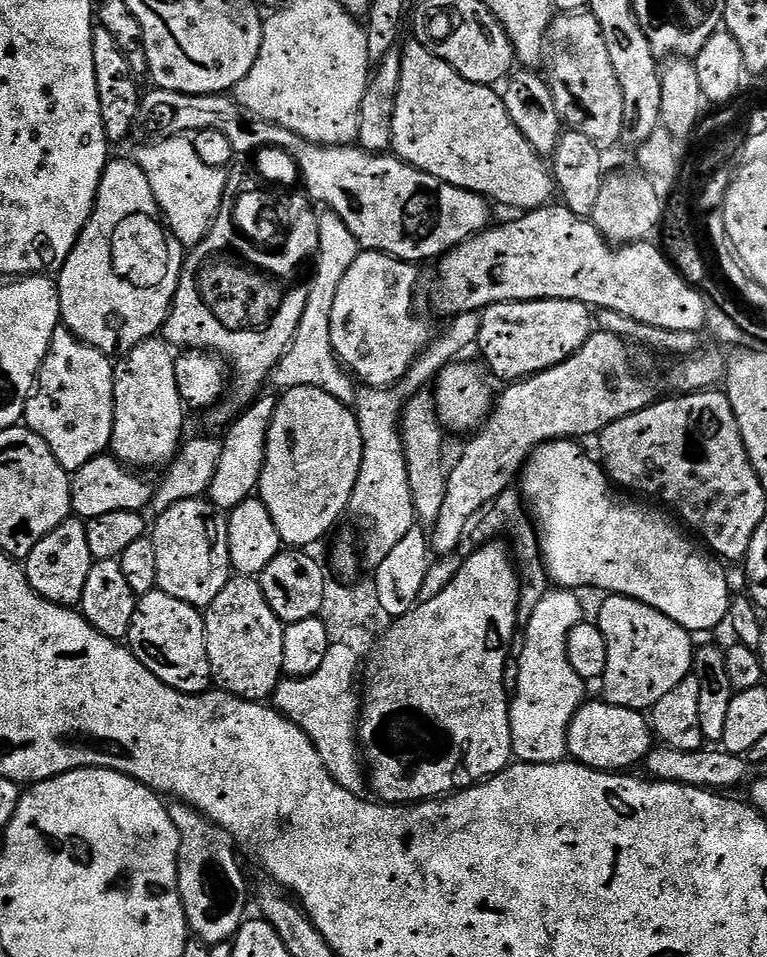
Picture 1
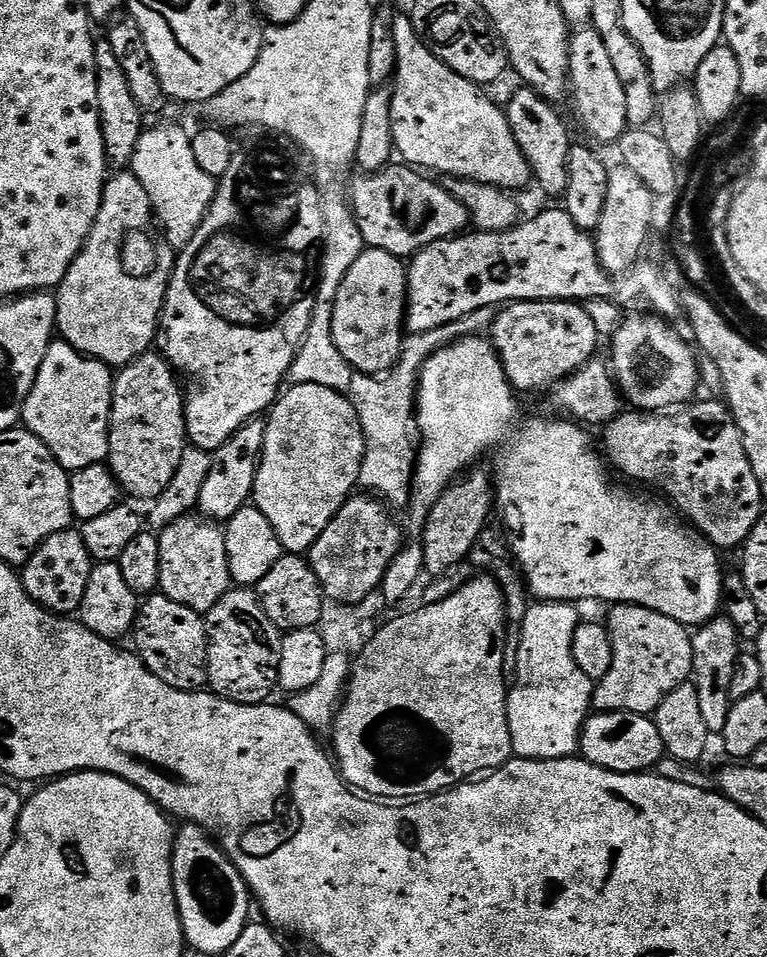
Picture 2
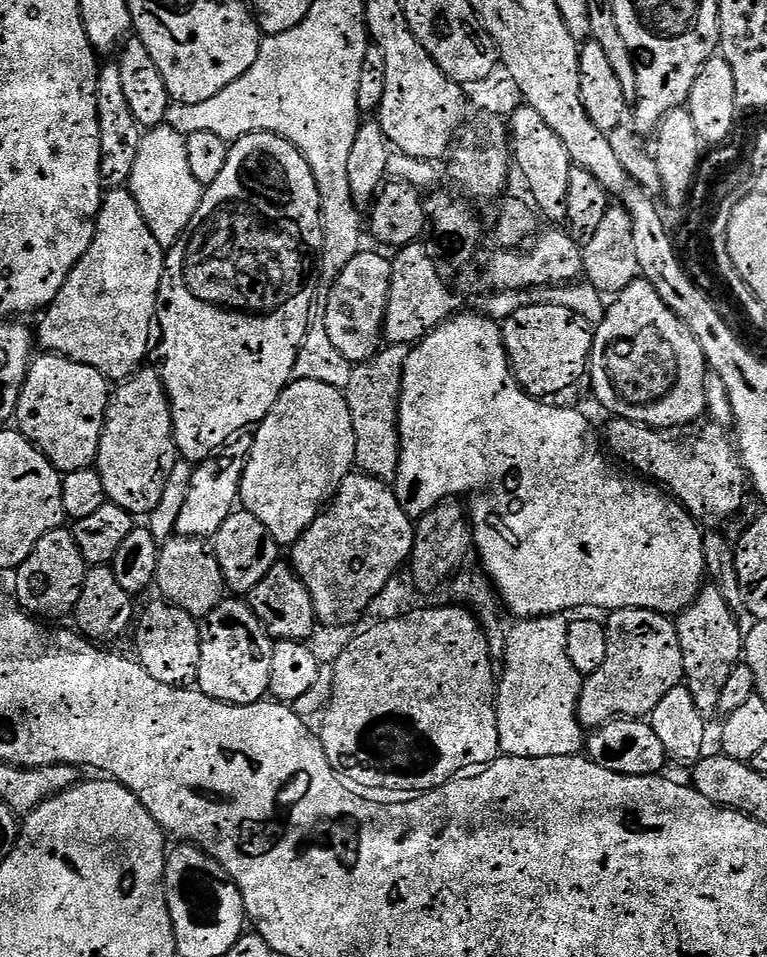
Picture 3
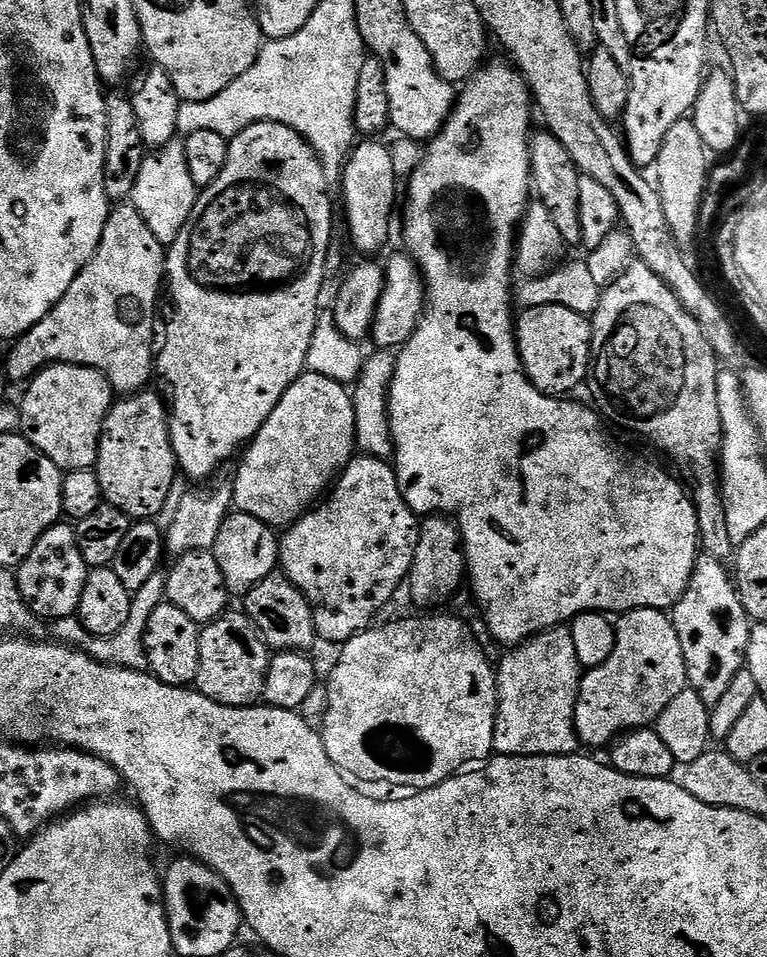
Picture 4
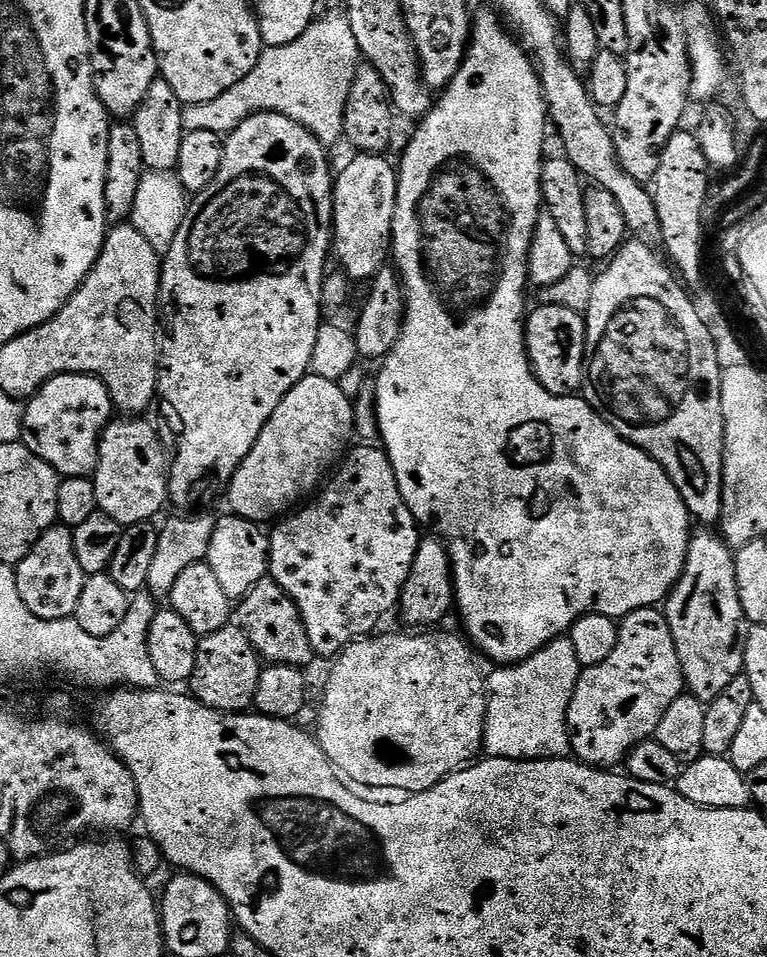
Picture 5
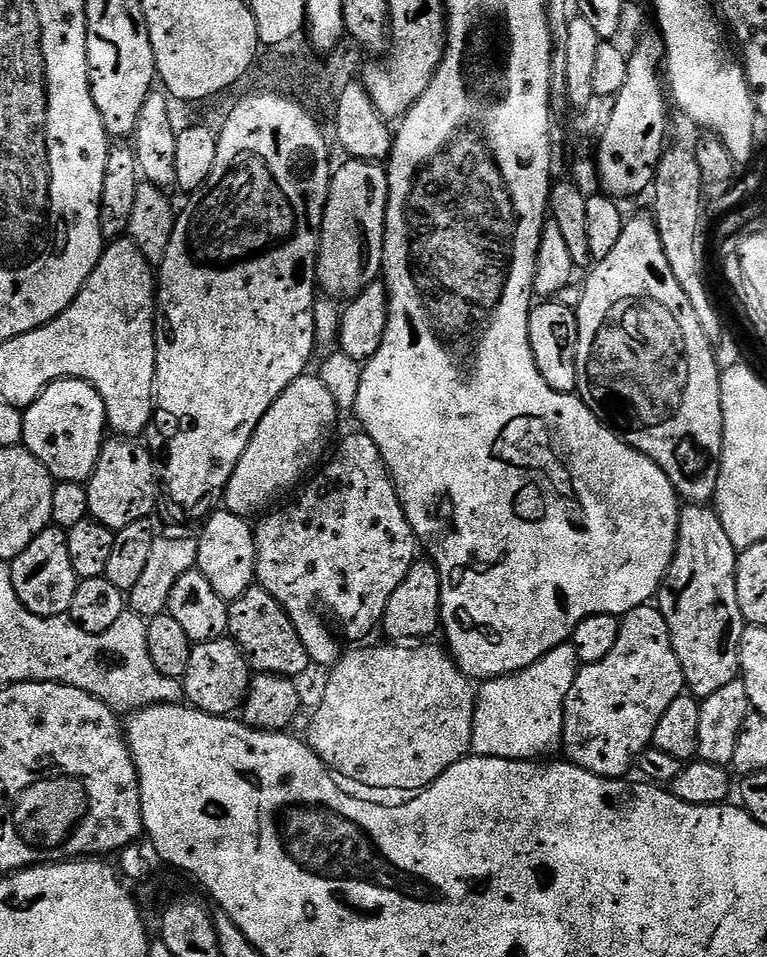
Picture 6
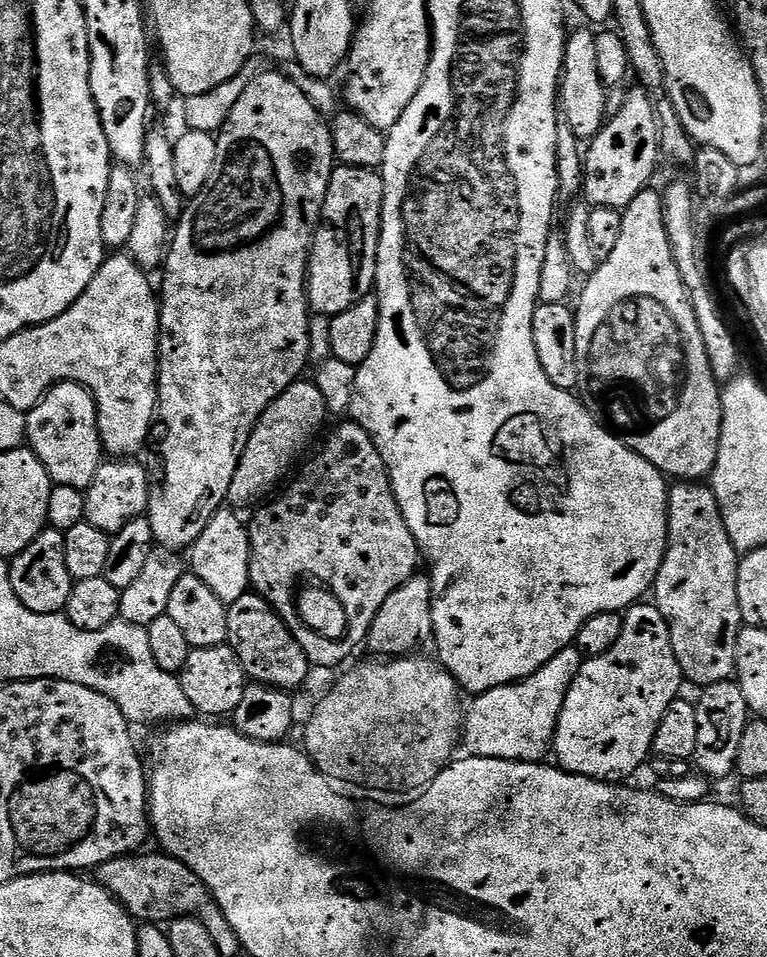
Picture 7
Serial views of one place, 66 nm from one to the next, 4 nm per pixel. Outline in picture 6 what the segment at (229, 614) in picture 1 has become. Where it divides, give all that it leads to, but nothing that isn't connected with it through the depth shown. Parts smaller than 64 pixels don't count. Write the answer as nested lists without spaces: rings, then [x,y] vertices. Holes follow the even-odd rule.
[[[225,638],[202,642],[193,647],[190,666],[186,666],[186,674],[182,677],[183,699],[199,712],[231,717],[243,709],[253,675],[244,651],[236,645],[235,640]]]

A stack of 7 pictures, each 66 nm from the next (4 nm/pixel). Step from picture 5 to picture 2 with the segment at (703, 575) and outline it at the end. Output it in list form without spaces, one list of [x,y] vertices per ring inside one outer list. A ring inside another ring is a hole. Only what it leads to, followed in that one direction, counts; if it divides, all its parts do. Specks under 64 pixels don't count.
[[[717,618],[714,620],[709,620],[706,624],[701,624],[691,633],[692,637],[692,675],[691,679],[694,681],[696,689],[698,690],[698,707],[702,710],[702,722],[706,722],[709,733],[720,734],[723,733],[724,727],[726,726],[726,718],[730,718],[730,710],[733,706],[732,695],[728,693],[730,690],[730,682],[734,678],[734,666],[736,665],[736,659],[742,654],[742,641],[739,636],[736,634],[736,628],[733,626],[727,618]]]

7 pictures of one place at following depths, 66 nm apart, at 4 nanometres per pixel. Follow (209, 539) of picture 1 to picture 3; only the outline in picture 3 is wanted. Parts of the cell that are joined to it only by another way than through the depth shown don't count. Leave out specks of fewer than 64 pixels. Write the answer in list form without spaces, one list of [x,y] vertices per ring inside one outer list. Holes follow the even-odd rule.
[[[177,534],[165,541],[160,549],[155,587],[160,588],[159,595],[169,604],[178,606],[197,618],[212,613],[226,596],[224,575],[218,566],[215,551],[203,539]]]

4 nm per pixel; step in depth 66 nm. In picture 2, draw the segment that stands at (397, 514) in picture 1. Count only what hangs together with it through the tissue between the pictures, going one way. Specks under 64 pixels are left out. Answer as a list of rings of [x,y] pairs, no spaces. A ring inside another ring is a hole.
[[[495,307],[474,310],[474,314],[466,314],[466,318],[458,318],[458,322],[438,330],[409,335],[403,341],[400,359],[383,375],[368,375],[364,372],[353,375],[346,395],[358,414],[364,435],[359,487],[365,493],[387,502],[393,509],[407,509],[420,438],[420,428],[416,425],[416,386],[420,372],[426,361],[440,348],[447,348],[465,336],[487,333],[496,321],[496,314]]]

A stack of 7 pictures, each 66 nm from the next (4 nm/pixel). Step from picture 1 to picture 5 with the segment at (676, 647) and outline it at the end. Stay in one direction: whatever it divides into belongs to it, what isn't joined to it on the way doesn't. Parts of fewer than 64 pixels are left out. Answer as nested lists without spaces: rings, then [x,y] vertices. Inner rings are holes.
[[[659,607],[634,610],[619,621],[618,627],[620,633],[614,646],[614,654],[610,654],[606,662],[598,662],[598,666],[581,671],[568,711],[568,737],[572,740],[572,756],[594,768],[605,770],[623,765],[634,745],[655,737],[658,722],[662,722],[662,714],[666,714],[670,702],[686,692],[682,666],[676,643],[670,634],[668,617]]]

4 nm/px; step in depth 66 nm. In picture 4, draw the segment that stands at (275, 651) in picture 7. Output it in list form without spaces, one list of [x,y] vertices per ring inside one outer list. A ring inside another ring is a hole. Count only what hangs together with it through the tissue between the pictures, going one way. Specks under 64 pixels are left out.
[[[273,574],[258,582],[242,600],[242,611],[260,633],[269,649],[276,652],[304,652],[311,649],[318,637],[312,625],[312,608],[288,577]]]

